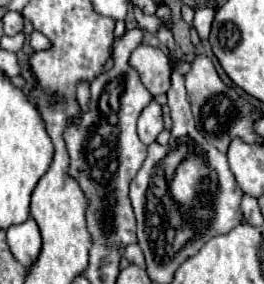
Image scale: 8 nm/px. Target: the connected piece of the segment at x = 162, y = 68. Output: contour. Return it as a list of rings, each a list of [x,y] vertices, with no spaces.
[[[140,45],[132,51],[130,61],[138,71],[144,87],[155,97],[166,94],[171,85],[171,69],[164,51],[148,45]]]

